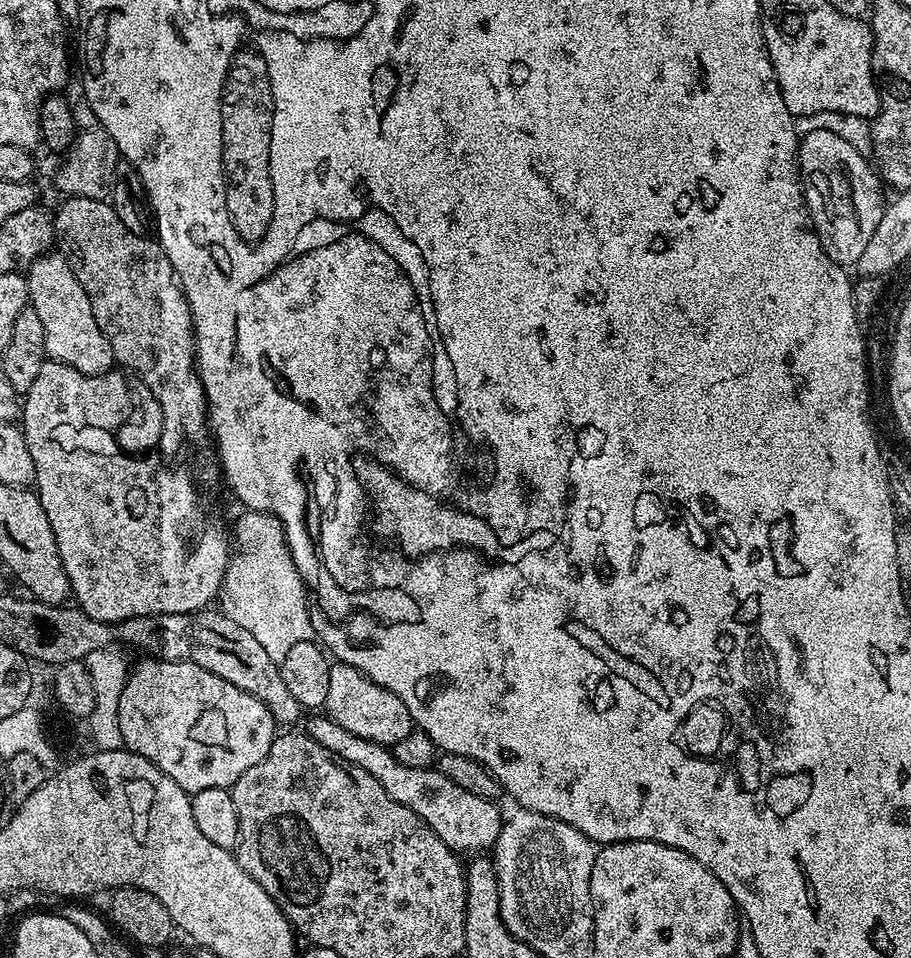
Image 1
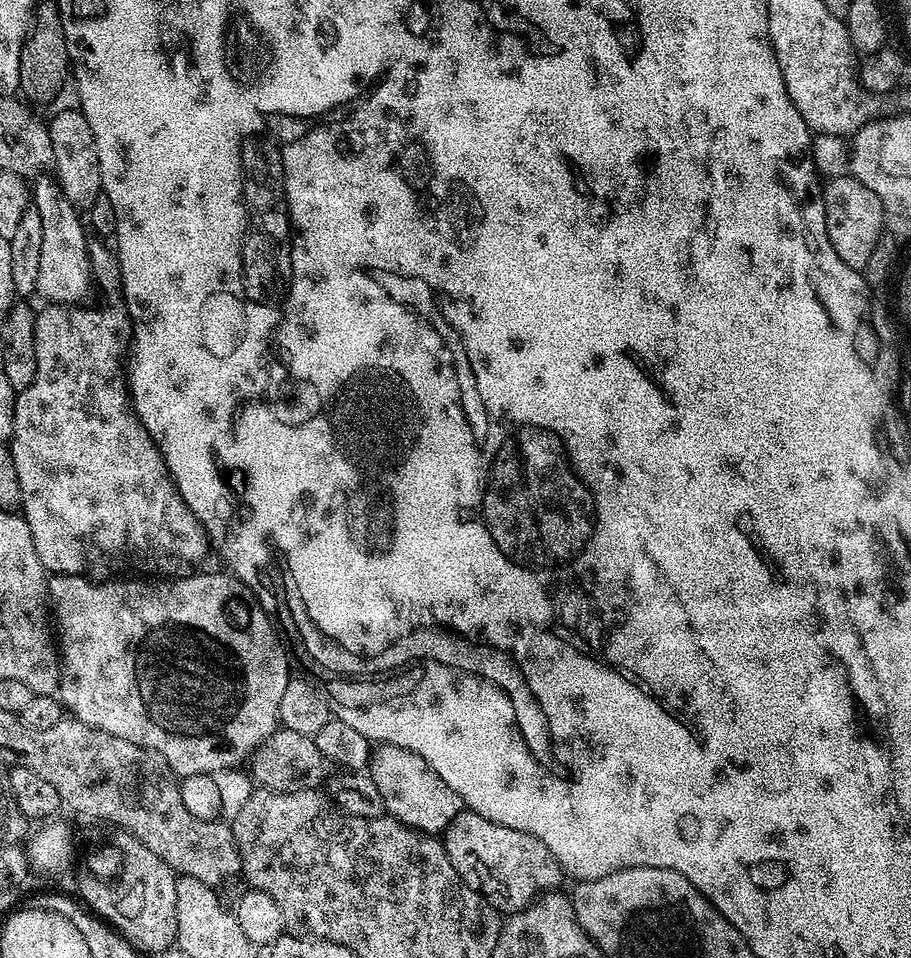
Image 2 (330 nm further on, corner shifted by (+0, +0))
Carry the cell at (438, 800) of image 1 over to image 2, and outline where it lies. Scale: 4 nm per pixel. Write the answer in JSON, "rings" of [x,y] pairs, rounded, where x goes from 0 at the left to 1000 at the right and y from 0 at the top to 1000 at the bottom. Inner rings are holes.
{"rings":[[[502,848],[485,870],[485,880],[498,908],[550,954],[578,948],[591,932],[605,928],[617,914],[615,901],[591,875],[573,866],[560,866],[560,862],[547,862],[547,858],[538,858],[523,848]]]}

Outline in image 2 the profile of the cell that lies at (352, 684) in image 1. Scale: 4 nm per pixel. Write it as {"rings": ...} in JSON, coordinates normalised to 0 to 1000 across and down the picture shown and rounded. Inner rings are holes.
{"rings":[[[434,775],[417,777],[407,782],[402,806],[408,811],[415,829],[422,838],[422,848],[434,856],[467,871],[483,871],[492,863],[492,857],[506,847],[507,836],[490,816],[454,783],[446,783]]]}

